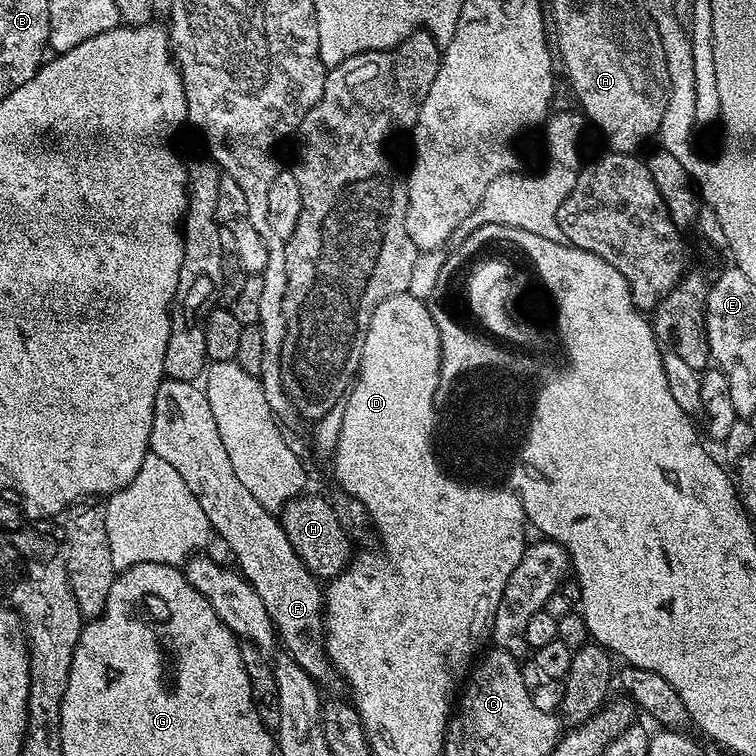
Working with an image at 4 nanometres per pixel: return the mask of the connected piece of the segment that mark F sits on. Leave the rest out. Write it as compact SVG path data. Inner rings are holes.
M167 378L161 380L154 398L150 452L151 455L170 462L170 466L178 470L182 482L190 486L190 494L198 498L213 533L221 536L226 546L230 546L235 567L254 586L258 598L262 598L262 606L266 606L266 614L270 614L272 627L283 651L291 655L315 681L323 682L328 675L331 677L334 669L328 655L324 653L324 594L321 581L312 575L294 546L290 546L290 538L286 538L279 519L264 508L262 502L258 502L258 498L254 498L254 494L250 494L250 490L242 486L238 474L234 474L234 462L230 462L230 454L226 454L226 446L222 446L222 434L218 434L218 422L214 422L214 410L210 410L208 393L199 383Z

